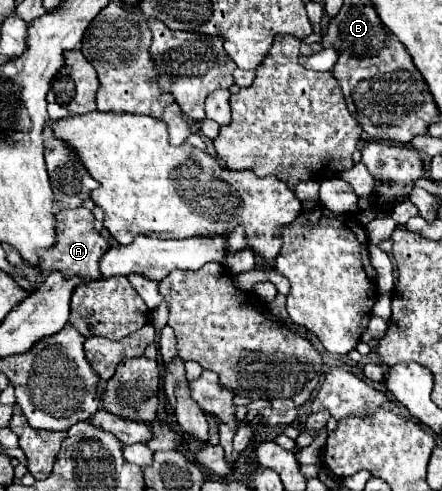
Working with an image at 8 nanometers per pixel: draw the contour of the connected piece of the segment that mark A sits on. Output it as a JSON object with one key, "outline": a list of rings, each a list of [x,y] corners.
{"outline":[[[85,207],[63,209],[61,213],[55,215],[55,221],[57,221],[57,241],[55,241],[53,249],[41,253],[41,265],[37,265],[37,267],[41,271],[59,271],[65,279],[75,277],[75,275],[83,277],[85,281],[101,279],[99,261],[101,261],[105,249],[109,249],[109,241],[93,229],[91,211],[87,211]]]}

